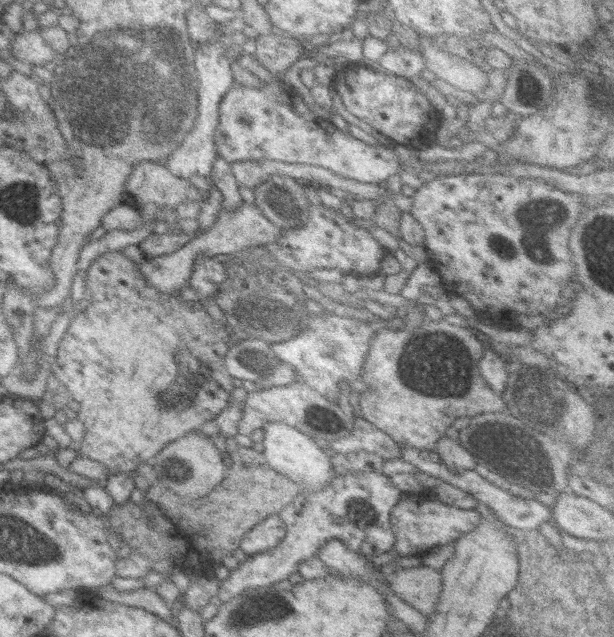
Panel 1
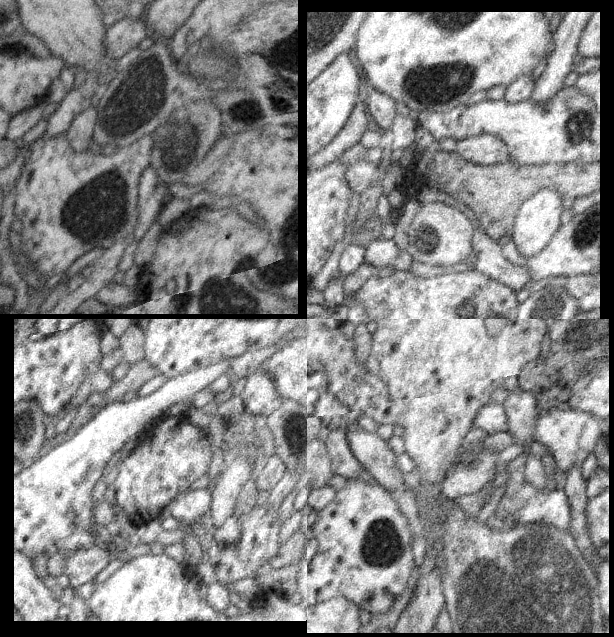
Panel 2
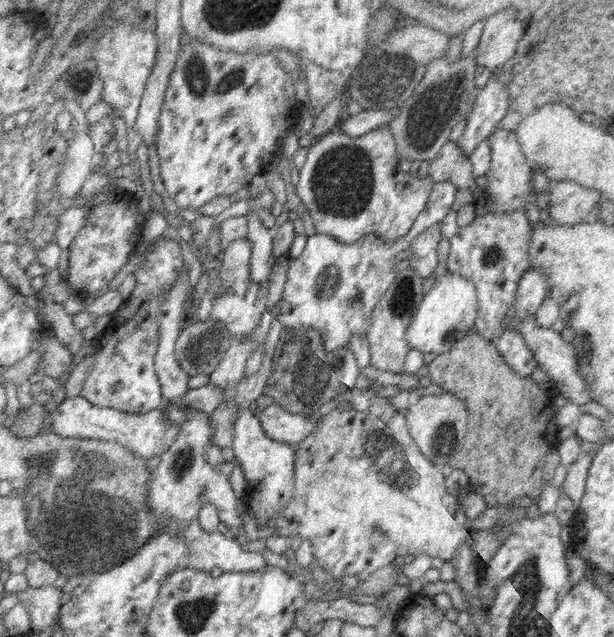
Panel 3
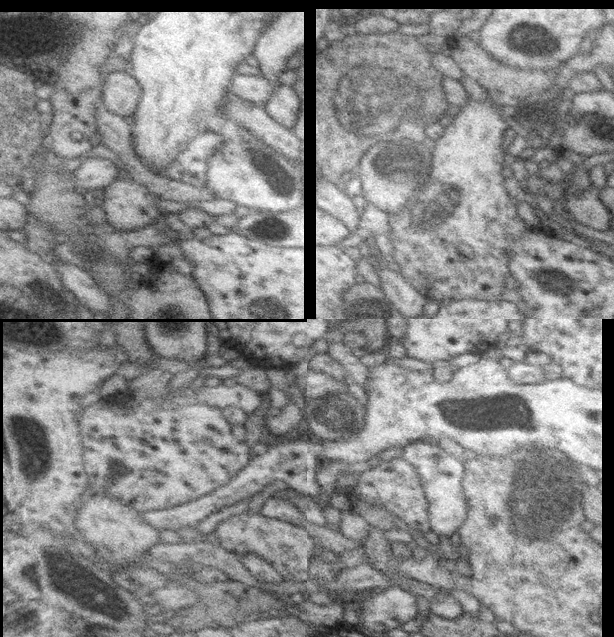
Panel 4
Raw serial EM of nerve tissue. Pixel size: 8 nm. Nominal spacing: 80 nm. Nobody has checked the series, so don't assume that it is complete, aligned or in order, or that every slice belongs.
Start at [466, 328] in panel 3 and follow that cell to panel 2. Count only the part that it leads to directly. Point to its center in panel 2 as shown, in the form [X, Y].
[537, 218]

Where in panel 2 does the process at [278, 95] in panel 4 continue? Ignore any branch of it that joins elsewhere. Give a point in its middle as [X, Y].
[485, 150]

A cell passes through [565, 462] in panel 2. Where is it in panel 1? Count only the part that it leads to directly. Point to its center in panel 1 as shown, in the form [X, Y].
[235, 231]

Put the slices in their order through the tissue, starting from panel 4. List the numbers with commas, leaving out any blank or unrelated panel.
4, 3, 1, 2

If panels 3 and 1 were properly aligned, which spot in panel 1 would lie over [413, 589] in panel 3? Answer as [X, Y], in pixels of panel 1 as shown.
[47, 420]

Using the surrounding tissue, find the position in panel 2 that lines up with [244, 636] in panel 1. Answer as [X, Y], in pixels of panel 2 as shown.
[422, 64]

